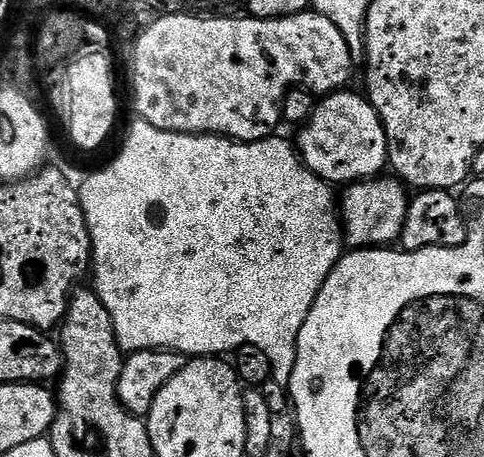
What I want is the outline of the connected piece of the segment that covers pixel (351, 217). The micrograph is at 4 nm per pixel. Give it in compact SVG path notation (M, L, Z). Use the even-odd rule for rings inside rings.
M375 177L360 183L351 183L343 190L346 191L343 195L341 192L340 218L345 242L351 248L382 249L401 240L411 196L397 178L386 178Z

